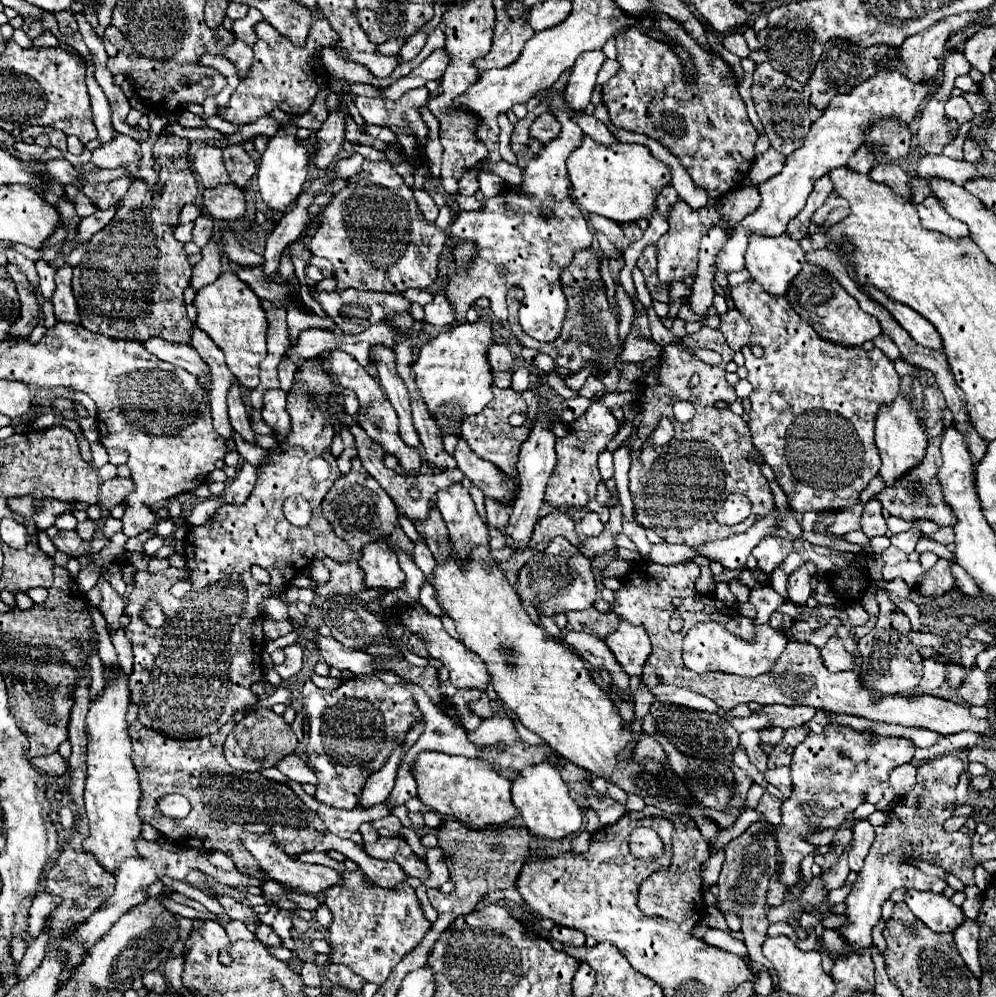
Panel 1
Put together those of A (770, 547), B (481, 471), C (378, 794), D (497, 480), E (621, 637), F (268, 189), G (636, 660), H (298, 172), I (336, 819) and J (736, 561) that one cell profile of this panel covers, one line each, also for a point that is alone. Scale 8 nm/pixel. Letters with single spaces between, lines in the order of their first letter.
A
B D
C
E G
F H
I
J

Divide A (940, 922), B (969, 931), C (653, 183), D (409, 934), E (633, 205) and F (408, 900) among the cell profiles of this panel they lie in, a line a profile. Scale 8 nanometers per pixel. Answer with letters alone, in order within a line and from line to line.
A
B
C E
D F

